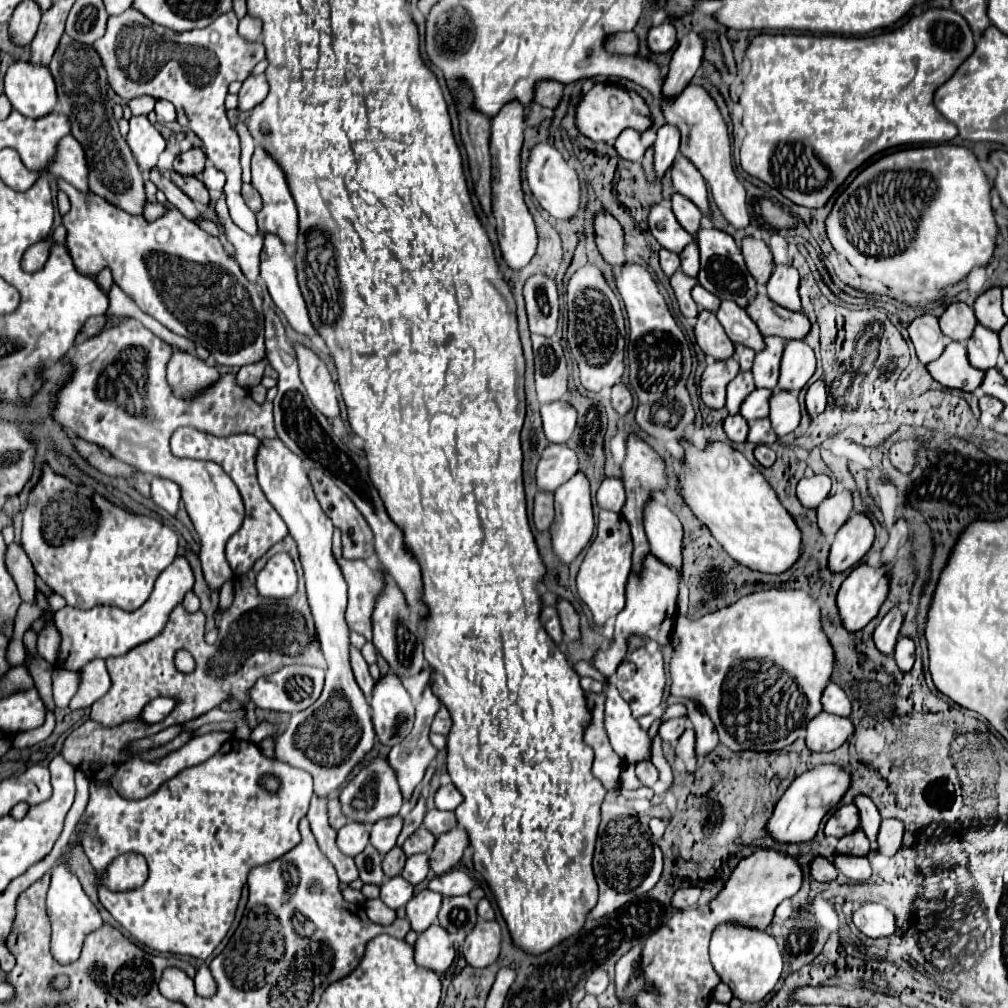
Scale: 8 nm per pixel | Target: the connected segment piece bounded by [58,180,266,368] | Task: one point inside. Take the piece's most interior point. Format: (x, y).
(174, 271)

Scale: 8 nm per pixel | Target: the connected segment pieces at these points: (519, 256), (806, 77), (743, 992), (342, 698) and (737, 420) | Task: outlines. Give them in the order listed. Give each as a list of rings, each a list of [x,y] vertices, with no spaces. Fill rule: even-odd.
[[[510,102],[492,120],[490,152],[492,152],[492,214],[496,218],[502,256],[508,262],[508,266],[514,270],[520,270],[530,262],[538,242],[534,220],[532,220],[532,214],[528,212],[528,206],[524,202],[524,192],[522,192],[522,172],[520,172],[522,142],[524,142],[522,106],[518,102]]]
[[[944,8],[926,10],[920,16],[912,16],[902,28],[884,32],[878,36],[858,36],[858,38],[856,36],[802,36],[802,34],[760,34],[760,36],[756,36],[746,50],[746,58],[750,60],[752,70],[750,70],[750,76],[744,80],[744,92],[740,96],[740,104],[744,108],[742,124],[746,128],[746,138],[740,146],[742,168],[750,176],[776,188],[782,196],[790,198],[794,204],[806,206],[806,208],[822,208],[828,204],[832,194],[846,182],[846,178],[872,156],[876,156],[888,148],[896,148],[896,146],[904,146],[904,144],[950,142],[952,138],[958,136],[958,130],[952,122],[948,122],[936,110],[934,92],[936,92],[936,86],[942,86],[942,82],[946,82],[950,78],[950,74],[954,74],[954,70],[974,52],[974,42],[976,42],[976,38],[972,34],[968,22],[958,12],[944,10]]]
[[[724,922],[714,930],[710,940],[710,960],[716,972],[720,974],[722,982],[728,984],[734,996],[742,1002],[764,1000],[764,996],[774,990],[782,974],[782,954],[776,946],[776,940],[762,930],[754,930],[736,922]]]
[[[266,438],[258,446],[256,472],[260,488],[264,490],[268,502],[282,516],[282,520],[288,526],[288,532],[298,544],[300,562],[304,566],[308,602],[316,622],[322,652],[328,662],[322,696],[308,710],[302,710],[292,716],[282,736],[276,738],[276,756],[280,762],[310,772],[314,778],[314,792],[318,796],[330,796],[330,792],[334,792],[346,782],[352,768],[364,758],[364,754],[374,746],[376,740],[374,726],[370,720],[370,704],[362,694],[360,686],[354,682],[354,674],[350,670],[350,630],[344,620],[348,586],[332,556],[334,526],[330,518],[322,512],[312,492],[308,474],[302,468],[302,460],[292,450],[288,450],[286,444],[282,444],[278,438]]]
[[[736,414],[736,416],[728,416],[724,420],[724,432],[728,434],[728,438],[732,442],[746,442],[746,436],[748,436],[748,422]]]

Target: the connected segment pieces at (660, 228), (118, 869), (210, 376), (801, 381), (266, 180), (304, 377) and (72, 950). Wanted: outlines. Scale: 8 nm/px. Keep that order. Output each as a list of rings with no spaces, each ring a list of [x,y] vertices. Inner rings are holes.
[[[654,204],[648,212],[648,226],[658,244],[670,252],[680,254],[692,242],[692,236],[678,224],[674,212],[666,204]]]
[[[130,852],[122,854],[122,858],[114,858],[114,862],[100,874],[100,884],[108,890],[130,890],[142,886],[146,882],[146,874],[146,858]]]
[[[176,350],[168,362],[168,384],[182,400],[194,400],[220,380],[218,368],[208,366],[194,354]]]
[[[790,340],[782,356],[778,388],[788,392],[800,392],[812,378],[814,370],[816,370],[814,350],[804,340]]]
[[[256,146],[254,156],[252,156],[252,184],[254,184],[254,188],[260,192],[260,196],[264,200],[264,208],[258,212],[258,228],[260,228],[260,232],[272,232],[272,234],[280,236],[284,246],[290,252],[294,252],[296,236],[298,236],[298,212],[296,212],[296,206],[294,206],[294,198],[290,194],[290,188],[286,186],[286,176],[282,174],[282,168],[260,146]]]
[[[294,344],[300,362],[300,380],[312,400],[312,404],[326,416],[334,418],[340,414],[336,384],[326,368],[326,364],[304,344]]]
[[[56,866],[52,872],[52,882],[50,882],[46,906],[48,906],[48,916],[52,922],[52,946],[50,946],[52,956],[60,964],[68,964],[68,962],[78,960],[84,938],[92,930],[98,930],[98,926],[102,926],[104,922],[102,922],[96,906],[84,894],[78,878],[70,870],[66,870],[64,866]]]

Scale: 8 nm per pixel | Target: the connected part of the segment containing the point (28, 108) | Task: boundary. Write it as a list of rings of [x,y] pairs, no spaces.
[[[14,62],[4,78],[6,96],[26,118],[44,118],[56,108],[56,84],[46,66]]]

